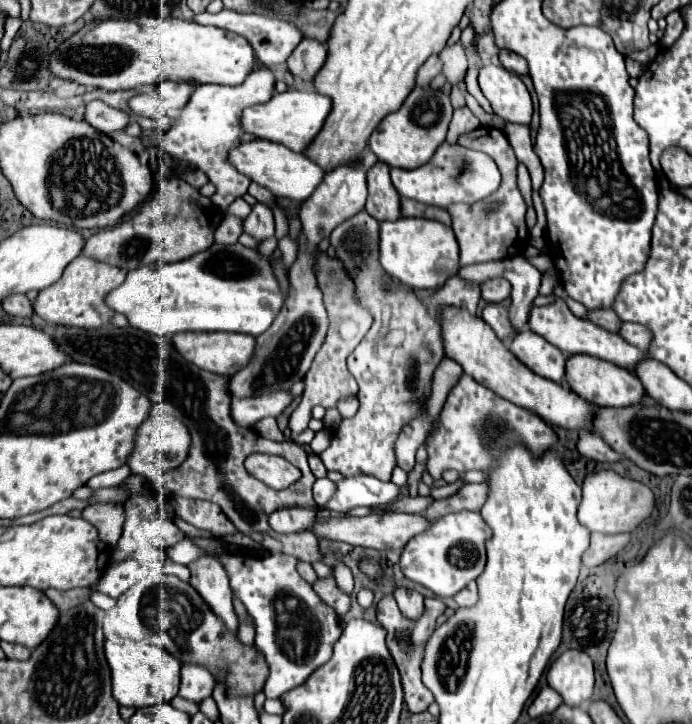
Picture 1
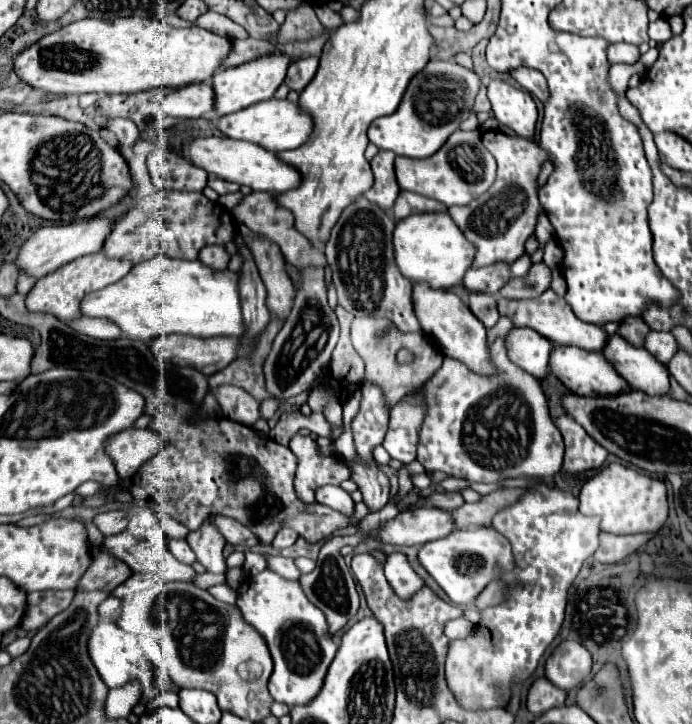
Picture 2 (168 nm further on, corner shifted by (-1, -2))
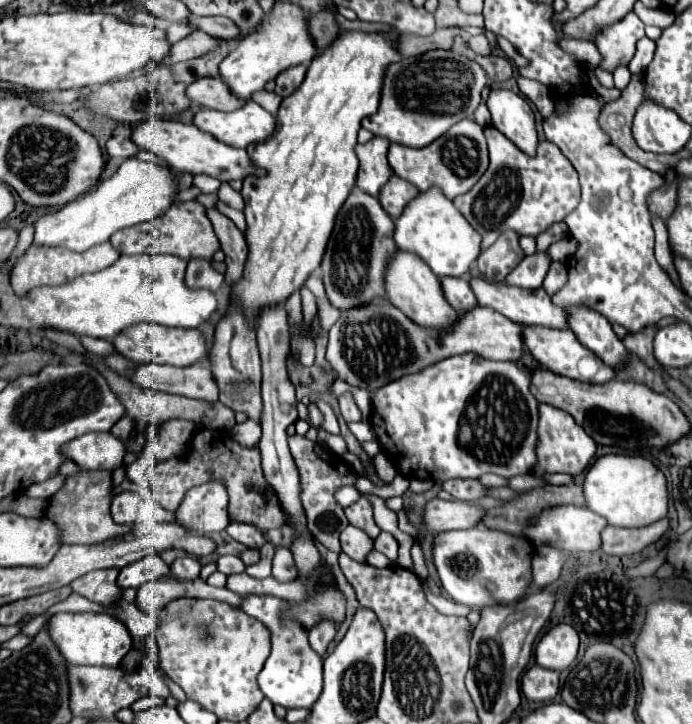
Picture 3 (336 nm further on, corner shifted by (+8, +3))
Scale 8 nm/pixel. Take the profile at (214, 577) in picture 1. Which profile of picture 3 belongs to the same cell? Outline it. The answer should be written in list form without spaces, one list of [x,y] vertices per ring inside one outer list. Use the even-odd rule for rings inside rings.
[[[208,481],[206,485],[188,489],[176,509],[176,521],[204,535],[226,529],[226,525],[230,525],[226,485],[220,481]]]

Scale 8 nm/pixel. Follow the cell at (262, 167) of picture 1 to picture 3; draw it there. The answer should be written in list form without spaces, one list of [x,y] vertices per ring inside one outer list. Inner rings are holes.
[[[148,117],[146,123],[140,123],[134,127],[130,141],[134,141],[140,149],[148,149],[154,155],[158,155],[162,161],[166,161],[176,171],[186,171],[190,175],[210,175],[220,181],[232,181],[232,179],[244,179],[248,175],[262,175],[264,171],[254,167],[248,159],[246,149],[228,147],[220,141],[216,141],[212,135],[202,133],[194,125],[184,125],[178,121],[166,121],[160,117]]]

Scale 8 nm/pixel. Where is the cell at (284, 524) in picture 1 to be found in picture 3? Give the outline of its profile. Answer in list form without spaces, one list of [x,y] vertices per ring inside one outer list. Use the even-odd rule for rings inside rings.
[[[266,539],[266,545],[260,549],[260,561],[256,565],[248,565],[246,573],[254,579],[264,579],[270,577],[270,567],[272,567],[272,555],[274,555],[274,545],[272,541]]]

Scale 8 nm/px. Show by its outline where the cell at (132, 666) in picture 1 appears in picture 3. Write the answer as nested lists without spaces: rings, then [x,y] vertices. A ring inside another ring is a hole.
[[[56,613],[48,623],[50,639],[58,645],[62,657],[74,665],[120,665],[122,653],[132,649],[132,635],[126,625],[108,613]]]

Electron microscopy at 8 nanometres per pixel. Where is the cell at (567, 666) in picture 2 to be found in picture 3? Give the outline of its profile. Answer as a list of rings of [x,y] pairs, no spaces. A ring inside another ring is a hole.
[[[560,623],[552,627],[536,645],[536,663],[546,669],[562,671],[578,655],[578,633],[572,625]]]

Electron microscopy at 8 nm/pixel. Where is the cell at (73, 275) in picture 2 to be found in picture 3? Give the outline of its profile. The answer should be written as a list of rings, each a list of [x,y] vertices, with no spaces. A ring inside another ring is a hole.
[[[108,241],[102,245],[96,245],[88,251],[82,251],[82,253],[68,251],[68,249],[50,249],[50,247],[42,247],[42,245],[32,243],[26,249],[26,253],[14,261],[12,271],[10,271],[10,281],[12,281],[12,287],[18,295],[26,295],[30,289],[34,289],[38,285],[62,285],[62,283],[72,281],[80,273],[94,273],[94,271],[106,269],[118,257],[120,255],[112,249],[112,245]]]

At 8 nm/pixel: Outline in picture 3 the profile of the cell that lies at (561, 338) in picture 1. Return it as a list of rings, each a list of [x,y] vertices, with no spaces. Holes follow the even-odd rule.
[[[472,277],[470,287],[472,287],[472,291],[478,299],[478,305],[492,307],[518,325],[544,325],[544,327],[554,327],[554,329],[568,327],[564,309],[558,309],[556,305],[552,305],[550,295],[544,289],[528,291],[528,289],[520,289],[520,287],[514,287],[514,285],[506,285],[504,281],[498,281],[498,283],[486,281],[482,277]]]

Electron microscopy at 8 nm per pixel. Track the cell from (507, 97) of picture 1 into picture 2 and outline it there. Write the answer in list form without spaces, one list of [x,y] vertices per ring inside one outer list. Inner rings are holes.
[[[495,78],[487,86],[487,96],[495,118],[503,126],[515,130],[521,138],[531,138],[535,134],[537,106],[529,92]]]

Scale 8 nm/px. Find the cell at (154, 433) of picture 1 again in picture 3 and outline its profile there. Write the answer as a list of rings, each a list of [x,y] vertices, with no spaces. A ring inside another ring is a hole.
[[[88,433],[62,445],[62,455],[88,471],[114,471],[122,465],[126,447],[124,441],[114,437],[112,433]]]

